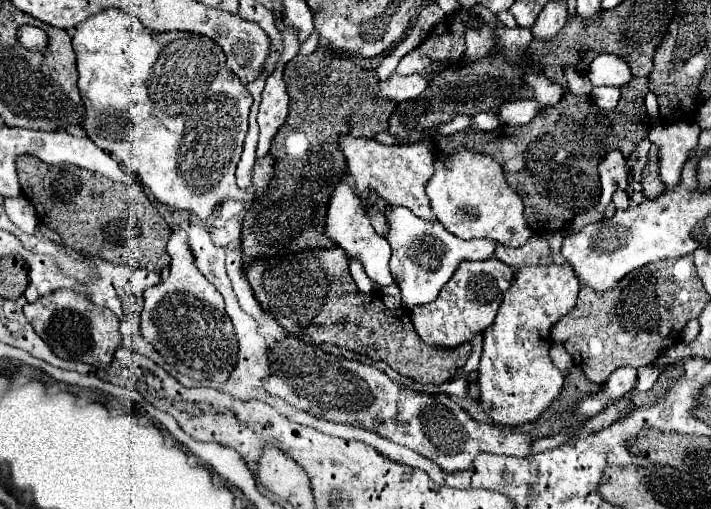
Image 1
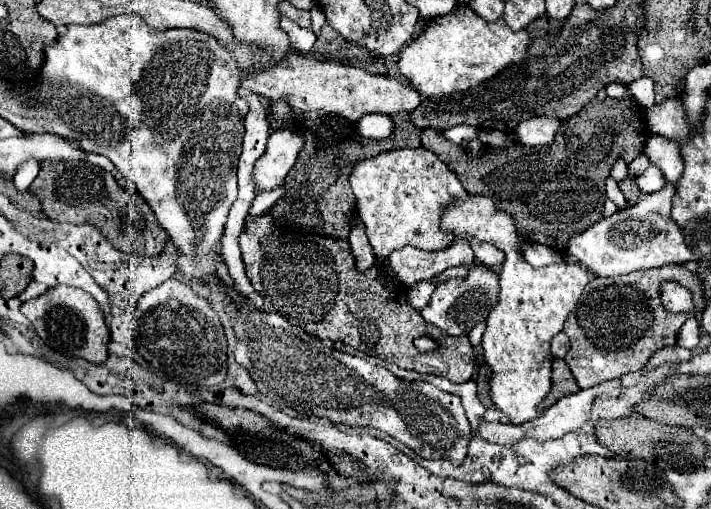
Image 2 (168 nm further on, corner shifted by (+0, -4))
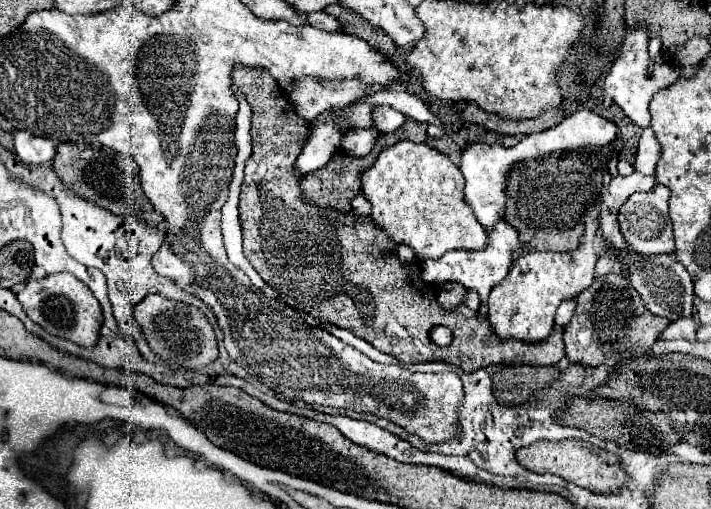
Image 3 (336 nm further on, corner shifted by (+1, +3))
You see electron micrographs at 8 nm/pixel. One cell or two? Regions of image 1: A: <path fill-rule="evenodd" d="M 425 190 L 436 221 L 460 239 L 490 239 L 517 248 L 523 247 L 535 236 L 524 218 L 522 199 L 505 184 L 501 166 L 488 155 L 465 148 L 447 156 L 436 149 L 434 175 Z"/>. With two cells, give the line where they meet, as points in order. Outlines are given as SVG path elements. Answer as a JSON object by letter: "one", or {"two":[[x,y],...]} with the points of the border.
{"A":"one"}

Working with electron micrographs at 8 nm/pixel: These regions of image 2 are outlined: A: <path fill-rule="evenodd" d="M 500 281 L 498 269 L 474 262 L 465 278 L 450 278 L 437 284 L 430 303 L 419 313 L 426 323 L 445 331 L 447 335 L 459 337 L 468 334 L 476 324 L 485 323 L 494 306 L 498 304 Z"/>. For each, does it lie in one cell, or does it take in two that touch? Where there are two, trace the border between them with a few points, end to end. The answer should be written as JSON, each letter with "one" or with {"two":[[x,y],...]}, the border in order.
{"A":"one"}

